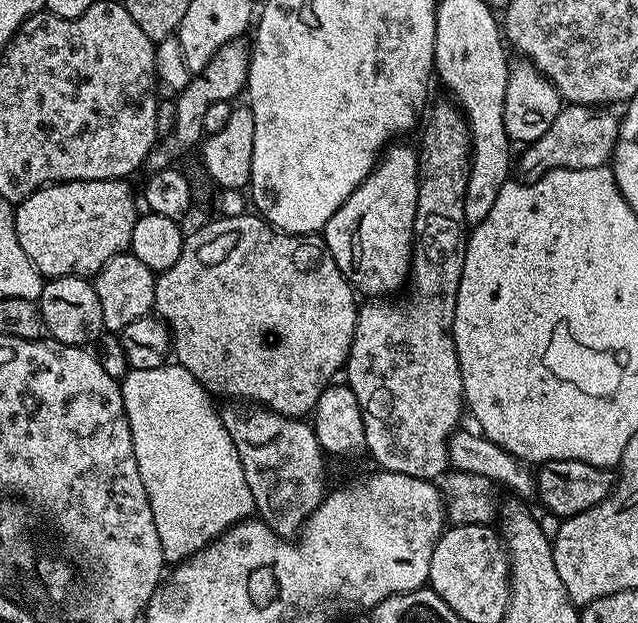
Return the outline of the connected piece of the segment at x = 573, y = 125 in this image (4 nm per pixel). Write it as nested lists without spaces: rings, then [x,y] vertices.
[[[570,103],[562,109],[543,137],[524,148],[515,167],[521,171],[544,173],[555,169],[595,169],[606,166],[617,143],[618,116],[597,105]]]

